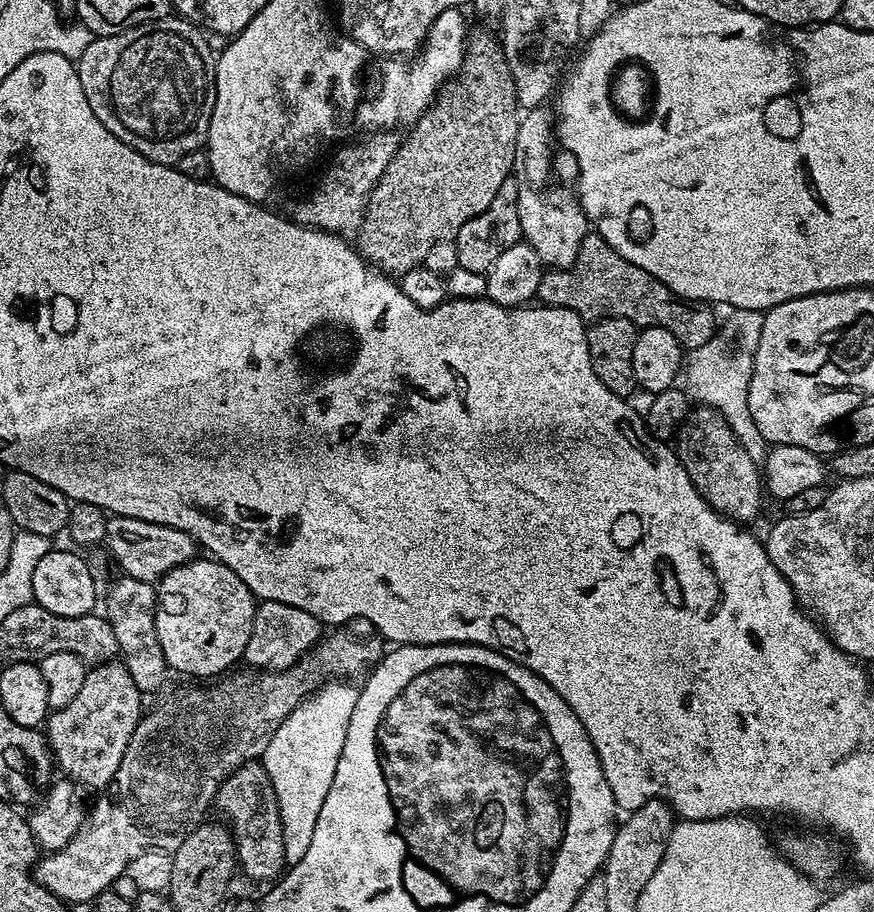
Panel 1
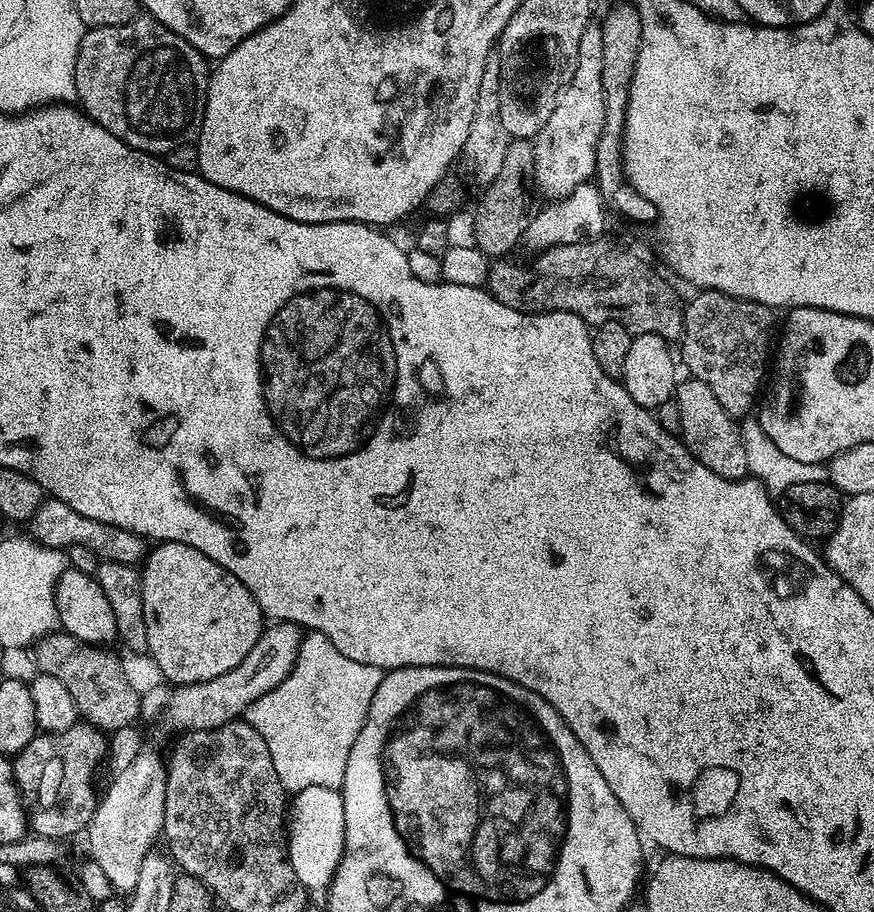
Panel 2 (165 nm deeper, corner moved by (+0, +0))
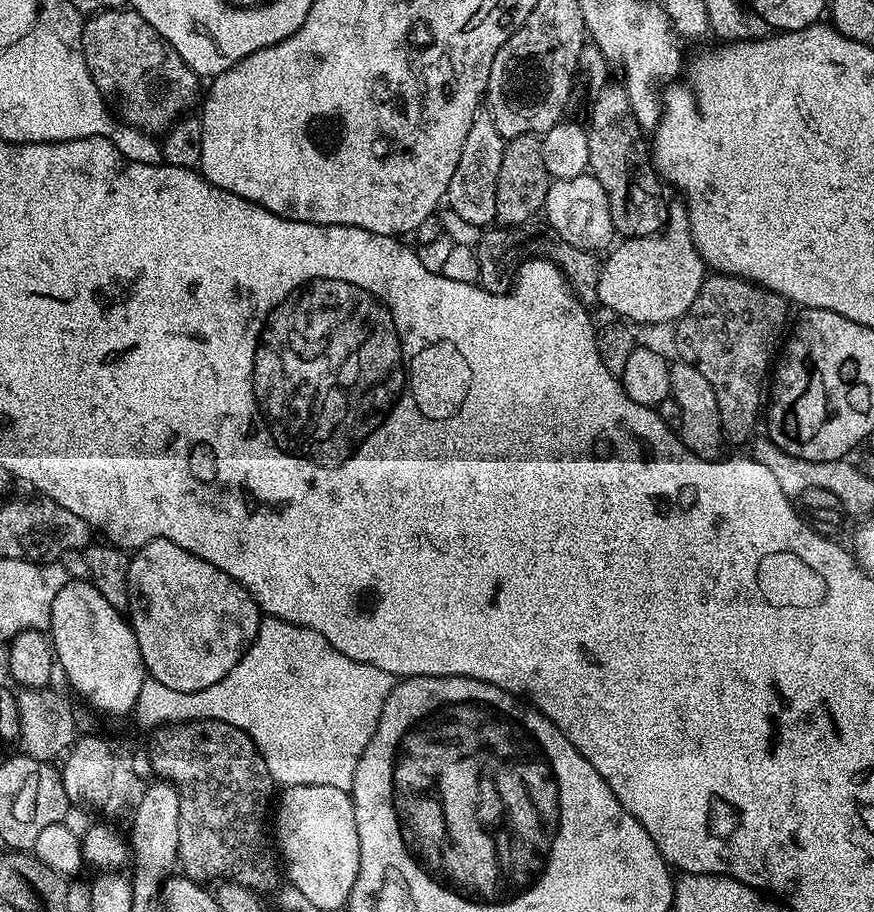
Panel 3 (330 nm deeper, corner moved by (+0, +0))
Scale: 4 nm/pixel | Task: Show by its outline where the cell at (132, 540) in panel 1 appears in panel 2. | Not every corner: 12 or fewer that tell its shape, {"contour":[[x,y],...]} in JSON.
{"contour":[[55,498],[32,515],[47,548],[90,546],[101,560],[133,566],[143,536],[86,518]]}

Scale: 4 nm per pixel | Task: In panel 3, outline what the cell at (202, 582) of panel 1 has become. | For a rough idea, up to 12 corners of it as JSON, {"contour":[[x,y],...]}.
{"contour":[[173,540],[129,559],[147,675],[222,682],[258,634],[251,594]]}

